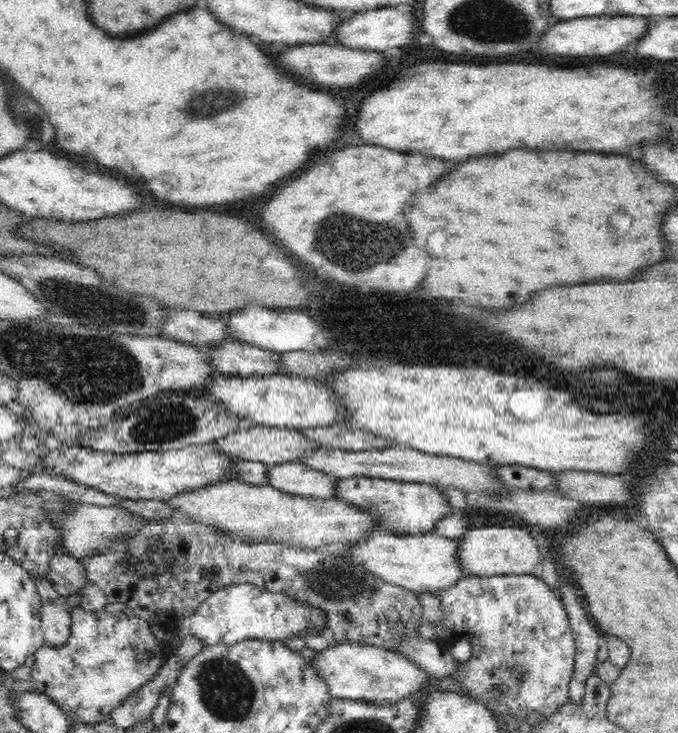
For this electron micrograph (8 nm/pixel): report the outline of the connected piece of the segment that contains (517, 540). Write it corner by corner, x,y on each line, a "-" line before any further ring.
492,526
492,528
476,528
466,531
456,541
456,557
464,576
502,576
530,574
534,564
542,560
540,548
528,530
512,528
512,526

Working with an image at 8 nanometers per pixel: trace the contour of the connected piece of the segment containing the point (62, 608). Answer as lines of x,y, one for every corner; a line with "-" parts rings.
59,596
40,602
40,628
44,642
52,647
62,645
70,636
71,606
66,597

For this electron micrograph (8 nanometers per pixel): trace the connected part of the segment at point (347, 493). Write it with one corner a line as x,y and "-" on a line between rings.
364,476
340,479
336,484
333,498
344,501
344,503
378,518
375,527
377,531
392,535
428,534
432,531
433,525
451,510
446,498
435,488
435,485
415,482
405,483

